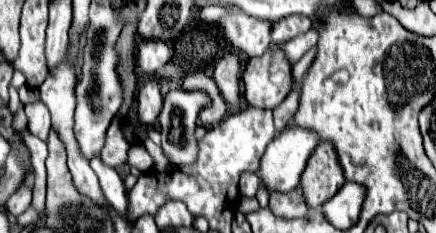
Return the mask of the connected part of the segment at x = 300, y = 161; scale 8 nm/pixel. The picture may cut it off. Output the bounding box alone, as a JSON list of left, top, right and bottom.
[257,127,319,193]

